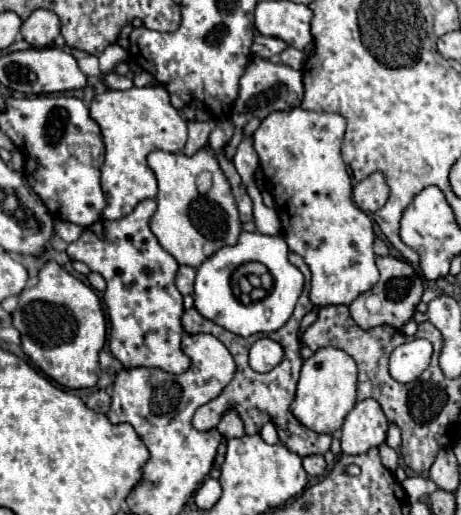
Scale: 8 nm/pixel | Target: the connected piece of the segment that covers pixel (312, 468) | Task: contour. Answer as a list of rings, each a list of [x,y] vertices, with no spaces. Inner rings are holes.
[[[306,456],[302,462],[304,462],[304,470],[306,470],[310,476],[322,476],[324,470],[326,470],[326,460],[324,460],[324,456]]]

